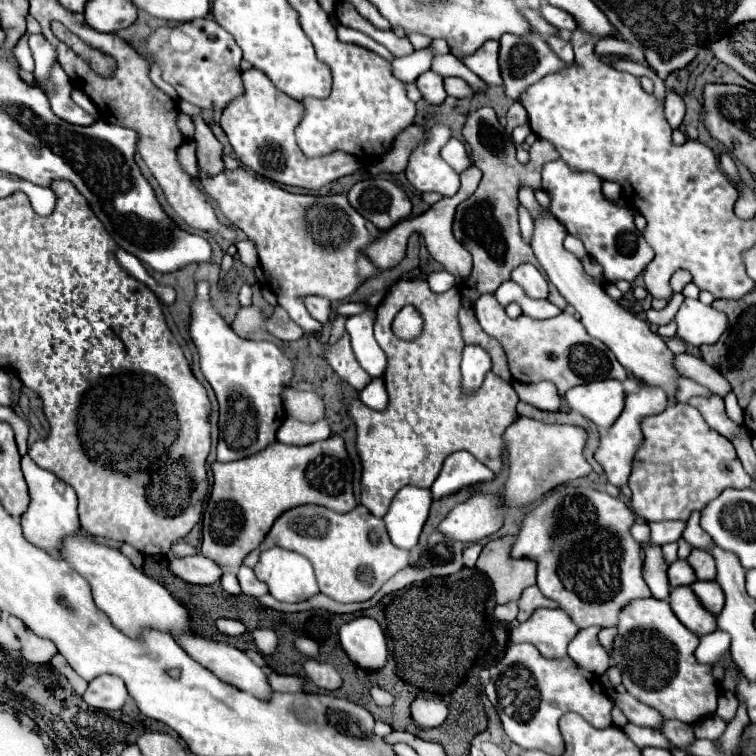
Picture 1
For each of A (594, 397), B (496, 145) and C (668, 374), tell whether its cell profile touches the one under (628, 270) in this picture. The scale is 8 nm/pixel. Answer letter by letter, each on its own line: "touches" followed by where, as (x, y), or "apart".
A: apart
B: touches (540, 171)
C: touches (561, 222)

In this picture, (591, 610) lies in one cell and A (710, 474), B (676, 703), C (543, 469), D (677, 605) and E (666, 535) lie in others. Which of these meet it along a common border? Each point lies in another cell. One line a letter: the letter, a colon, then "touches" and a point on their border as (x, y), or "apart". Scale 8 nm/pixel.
A: touches (631, 510)
B: touches (627, 603)
C: touches (554, 488)
D: apart
E: touches (639, 549)

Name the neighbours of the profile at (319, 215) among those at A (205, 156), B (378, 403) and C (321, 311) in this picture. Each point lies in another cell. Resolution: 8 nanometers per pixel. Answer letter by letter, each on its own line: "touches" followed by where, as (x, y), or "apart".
A: touches (217, 173)
B: touches (365, 386)
C: touches (307, 309)

